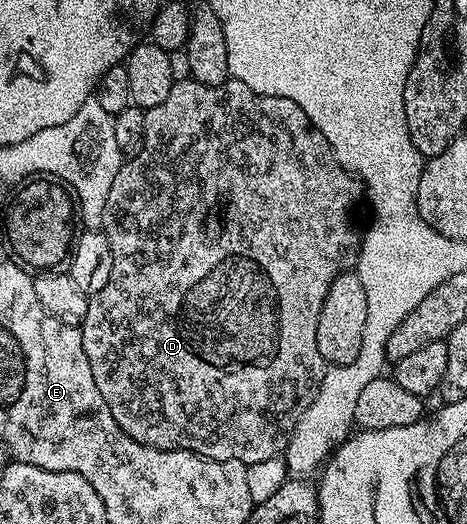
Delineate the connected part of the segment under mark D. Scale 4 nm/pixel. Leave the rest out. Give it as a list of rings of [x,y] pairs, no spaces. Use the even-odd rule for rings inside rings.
[[[191,79],[173,80],[170,87],[170,95],[166,95],[163,103],[158,103],[158,107],[150,107],[144,110],[146,127],[144,128],[144,142],[142,147],[133,157],[127,158],[121,164],[117,177],[114,179],[114,187],[110,187],[110,199],[106,199],[104,216],[102,218],[102,231],[108,236],[108,246],[112,252],[112,270],[110,279],[102,291],[91,294],[86,307],[84,320],[80,322],[78,328],[82,335],[82,347],[86,351],[86,359],[90,359],[90,371],[94,375],[94,383],[98,383],[98,391],[102,391],[102,399],[112,408],[114,419],[130,439],[134,439],[143,445],[149,445],[155,449],[185,449],[191,453],[197,453],[203,457],[209,457],[215,461],[241,461],[243,465],[250,466],[254,463],[262,463],[262,459],[281,456],[291,439],[291,433],[298,426],[298,421],[302,413],[314,402],[315,396],[319,393],[319,385],[324,377],[326,362],[318,351],[318,319],[322,311],[322,303],[326,299],[326,291],[330,291],[330,283],[340,273],[347,273],[355,266],[360,258],[360,243],[362,240],[362,221],[360,225],[360,204],[366,201],[366,186],[360,178],[354,176],[349,169],[342,167],[322,131],[310,123],[306,111],[294,103],[294,99],[285,97],[275,97],[274,95],[262,95],[258,91],[250,91],[246,83],[241,81],[226,80],[221,85],[207,85],[198,83]]]

